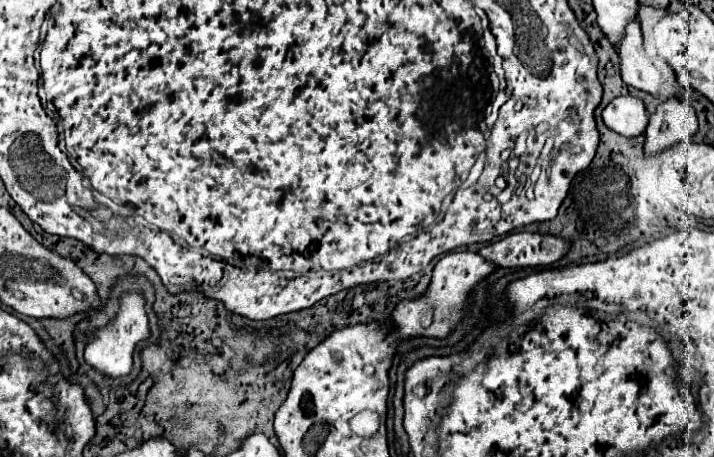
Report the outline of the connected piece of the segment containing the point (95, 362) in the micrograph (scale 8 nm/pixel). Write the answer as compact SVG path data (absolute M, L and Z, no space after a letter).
M124 294L124 304L120 316L106 326L102 332L96 336L90 336L88 346L86 346L86 362L98 368L106 376L126 376L132 370L132 350L140 340L146 340L150 336L148 328L148 318L144 310L144 298L142 294Z

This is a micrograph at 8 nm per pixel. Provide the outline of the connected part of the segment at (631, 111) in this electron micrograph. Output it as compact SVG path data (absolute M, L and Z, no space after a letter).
M618 96L604 108L602 120L610 130L626 138L634 138L644 134L648 126L648 112L640 98Z

